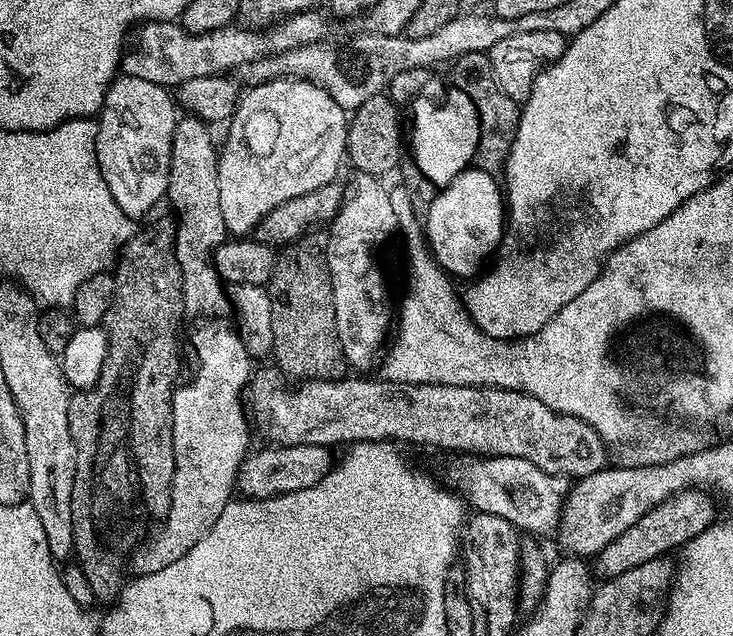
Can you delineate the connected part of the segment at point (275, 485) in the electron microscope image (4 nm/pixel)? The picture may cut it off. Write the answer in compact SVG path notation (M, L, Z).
M318 444L267 447L256 454L251 453L238 471L236 488L245 499L269 500L278 495L309 489L328 475L330 452L327 447Z

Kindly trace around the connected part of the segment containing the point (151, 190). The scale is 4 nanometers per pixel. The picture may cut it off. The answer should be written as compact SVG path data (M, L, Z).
M117 75L104 95L104 106L98 113L96 130L96 157L102 178L114 196L114 202L122 214L133 218L144 216L159 200L165 199L168 191L172 139L178 119L178 105L173 93L163 84L146 82L146 78Z

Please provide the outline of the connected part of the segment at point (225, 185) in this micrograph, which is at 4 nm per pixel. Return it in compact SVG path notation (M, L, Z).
M281 76L279 79L266 81L264 84L253 84L241 95L240 102L236 106L236 112L232 119L227 121L228 137L218 152L216 173L218 174L218 198L222 202L222 218L226 222L229 233L248 234L264 221L276 206L282 206L290 198L298 198L302 194L310 194L310 190L318 190L322 186L333 183L337 179L336 171L346 160L346 145L348 142L348 121L344 108L338 106L338 102L330 96L327 90L320 88L314 81L297 78L294 76Z

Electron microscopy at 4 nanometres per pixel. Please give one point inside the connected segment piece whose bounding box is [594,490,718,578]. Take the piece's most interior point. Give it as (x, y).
(685, 517)

